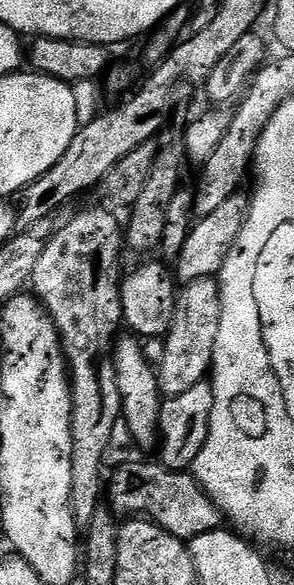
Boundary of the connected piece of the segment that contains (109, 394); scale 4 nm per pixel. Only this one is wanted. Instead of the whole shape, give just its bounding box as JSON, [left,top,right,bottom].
[31,205,123,527]

